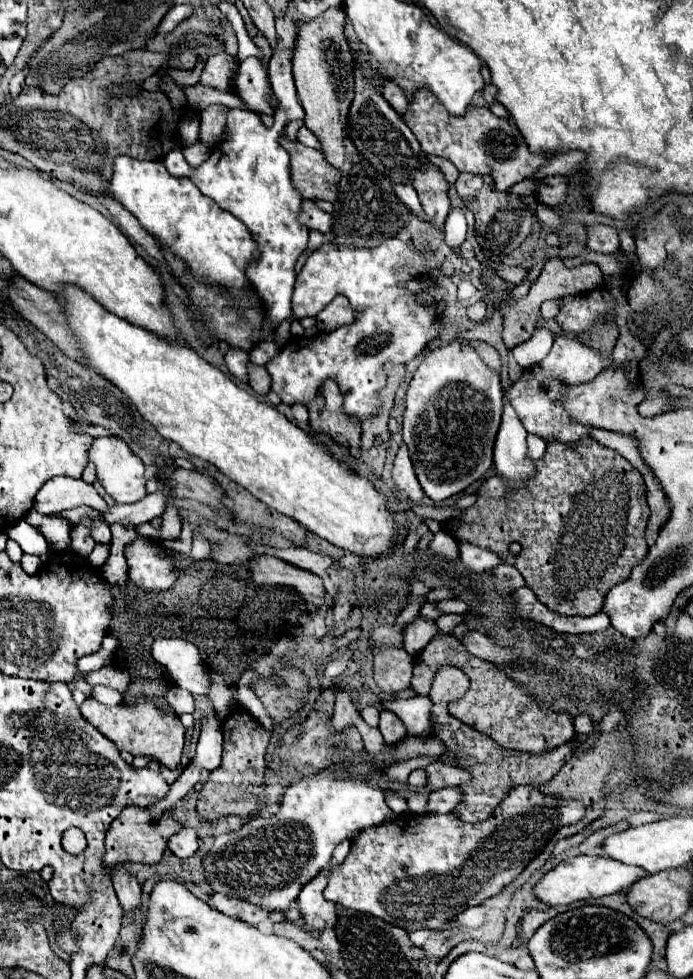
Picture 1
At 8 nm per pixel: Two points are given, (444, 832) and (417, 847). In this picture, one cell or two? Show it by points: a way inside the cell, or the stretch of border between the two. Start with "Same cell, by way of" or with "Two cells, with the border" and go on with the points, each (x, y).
Same cell, by way of (434, 847)

